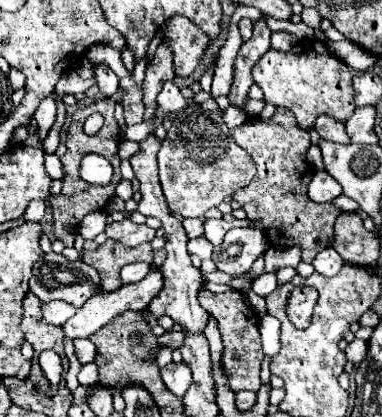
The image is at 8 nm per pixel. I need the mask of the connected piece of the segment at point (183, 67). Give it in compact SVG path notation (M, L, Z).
M174 16L166 22L162 42L168 42L174 54L174 74L190 76L204 56L210 38L200 34L200 28L190 24L184 16Z

